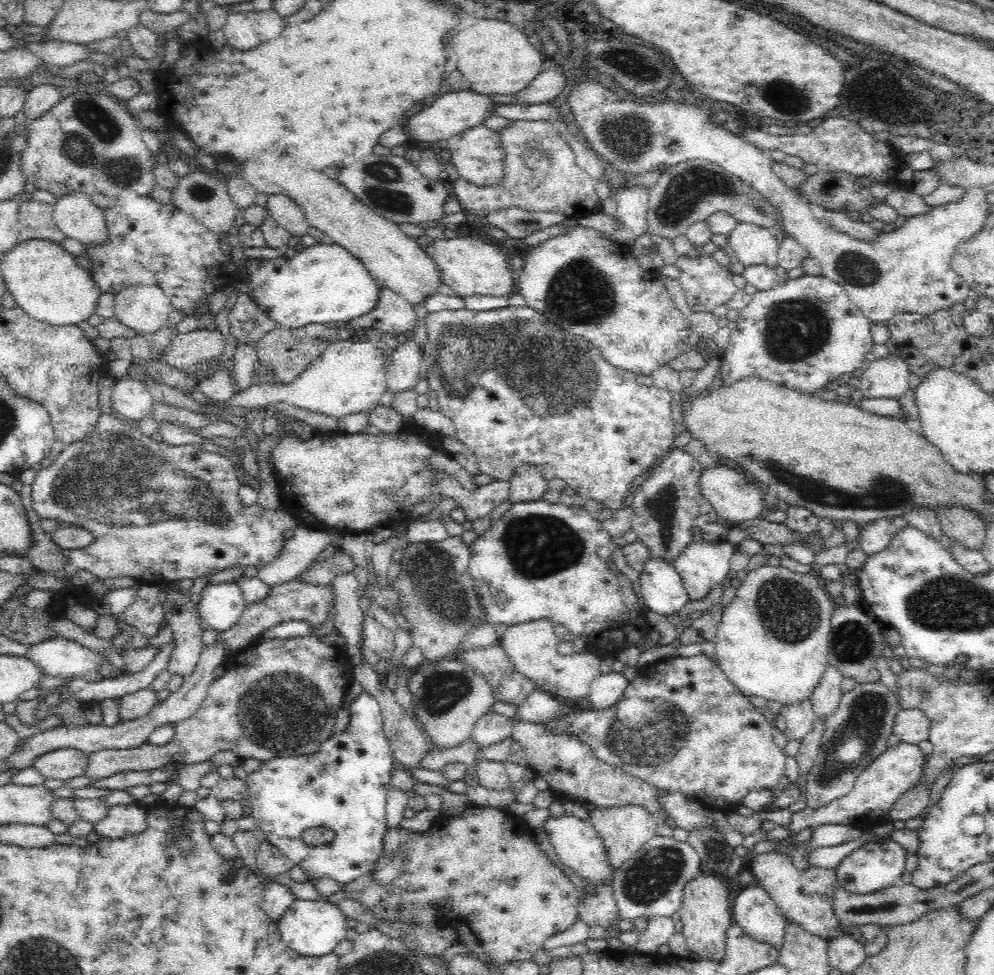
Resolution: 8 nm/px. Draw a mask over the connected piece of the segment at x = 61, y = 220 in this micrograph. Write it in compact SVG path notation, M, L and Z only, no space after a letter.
M68 193L57 197L53 205L53 221L66 238L76 238L80 244L100 244L108 238L103 209L82 193Z

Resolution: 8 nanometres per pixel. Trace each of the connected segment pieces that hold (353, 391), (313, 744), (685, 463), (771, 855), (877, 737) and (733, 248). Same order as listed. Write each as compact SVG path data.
M355 336L330 342L318 359L314 359L306 370L292 383L278 385L272 383L254 384L248 390L236 392L229 400L218 402L209 398L196 413L214 422L220 416L231 413L234 408L266 409L278 403L324 413L336 418L368 411L387 389L387 373L384 371L386 348L382 344L370 343L363 337Z
M313 635L274 638L234 653L226 662L223 675L215 678L209 686L206 698L200 703L198 710L190 718L175 723L174 736L166 744L146 742L128 749L99 750L88 755L88 764L82 775L96 781L98 778L108 778L116 772L152 770L170 762L198 764L208 761L218 750L232 750L241 758L256 758L261 762L272 760L276 756L314 754L333 735L336 716L344 698L342 692L352 682L350 674L354 667L342 649L328 646L320 639Z
M684 447L672 448L658 465L651 469L648 478L636 486L630 507L634 512L632 531L638 535L638 541L648 547L650 556L673 563L682 550L694 541L694 528L698 528L702 540L706 543L727 542L727 522L717 516L698 489L698 476L702 468L703 465Z
M771 851L753 855L752 874L757 884L766 889L787 921L795 922L806 932L827 940L843 934L843 928L832 910L832 896L838 886L834 869L807 867L805 871L798 871L791 856Z
M882 682L858 683L852 690L842 693L838 708L830 712L830 716L822 718L824 732L820 738L820 750L817 759L806 778L806 802L810 810L822 808L834 798L846 795L854 787L856 778L873 761L889 748L890 734L893 733L894 719L902 709L899 698L890 691Z
M738 223L726 235L725 247L734 260L745 266L758 264L777 268L779 242L774 232L750 223Z

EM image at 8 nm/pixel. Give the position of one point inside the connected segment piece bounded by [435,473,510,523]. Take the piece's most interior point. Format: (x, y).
(477, 504)

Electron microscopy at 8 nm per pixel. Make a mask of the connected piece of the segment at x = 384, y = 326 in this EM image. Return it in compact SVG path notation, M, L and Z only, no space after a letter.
M378 284L379 300L376 306L362 314L360 318L350 321L351 326L360 326L359 330L376 328L381 333L390 336L408 332L415 326L416 314L411 305L403 296L396 294L393 290L383 284Z

